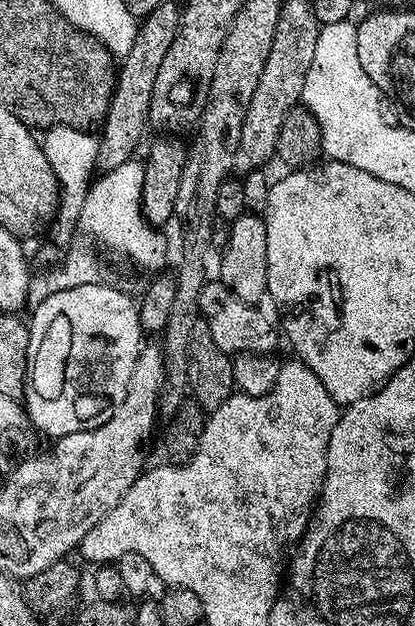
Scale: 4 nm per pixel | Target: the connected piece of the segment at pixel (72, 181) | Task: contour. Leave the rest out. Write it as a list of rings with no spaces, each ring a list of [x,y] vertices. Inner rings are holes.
[[[49,127],[43,132],[42,146],[46,153],[46,161],[50,161],[50,167],[54,169],[60,186],[60,205],[56,218],[50,224],[50,230],[52,230],[50,239],[57,247],[64,249],[73,242],[71,241],[72,234],[77,234],[84,198],[88,188],[94,182],[92,171],[97,170],[98,139],[95,134],[92,135],[87,130],[78,127]]]

